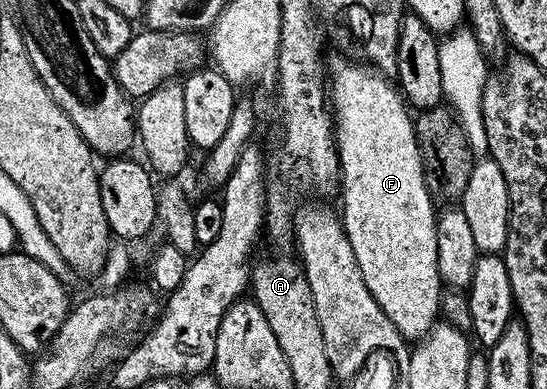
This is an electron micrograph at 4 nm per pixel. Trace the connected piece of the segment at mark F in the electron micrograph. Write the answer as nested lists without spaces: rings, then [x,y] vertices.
[[[360,62],[348,63],[352,64],[340,64],[333,72],[332,69],[330,72],[330,111],[334,117],[336,152],[340,156],[338,189],[340,188],[340,196],[344,199],[344,212],[342,211],[344,232],[348,235],[348,246],[352,258],[356,262],[356,269],[362,274],[362,282],[366,282],[366,290],[370,290],[374,302],[378,302],[378,306],[388,320],[389,325],[405,341],[412,340],[411,342],[416,342],[432,331],[440,314],[442,281],[438,270],[438,238],[436,237],[436,217],[438,212],[434,207],[433,198],[428,192],[428,187],[424,181],[424,163],[420,157],[420,147],[416,145],[414,120],[411,115],[408,117],[408,112],[410,113],[409,105],[398,91],[397,85],[387,75],[377,72],[371,66],[365,66]]]

